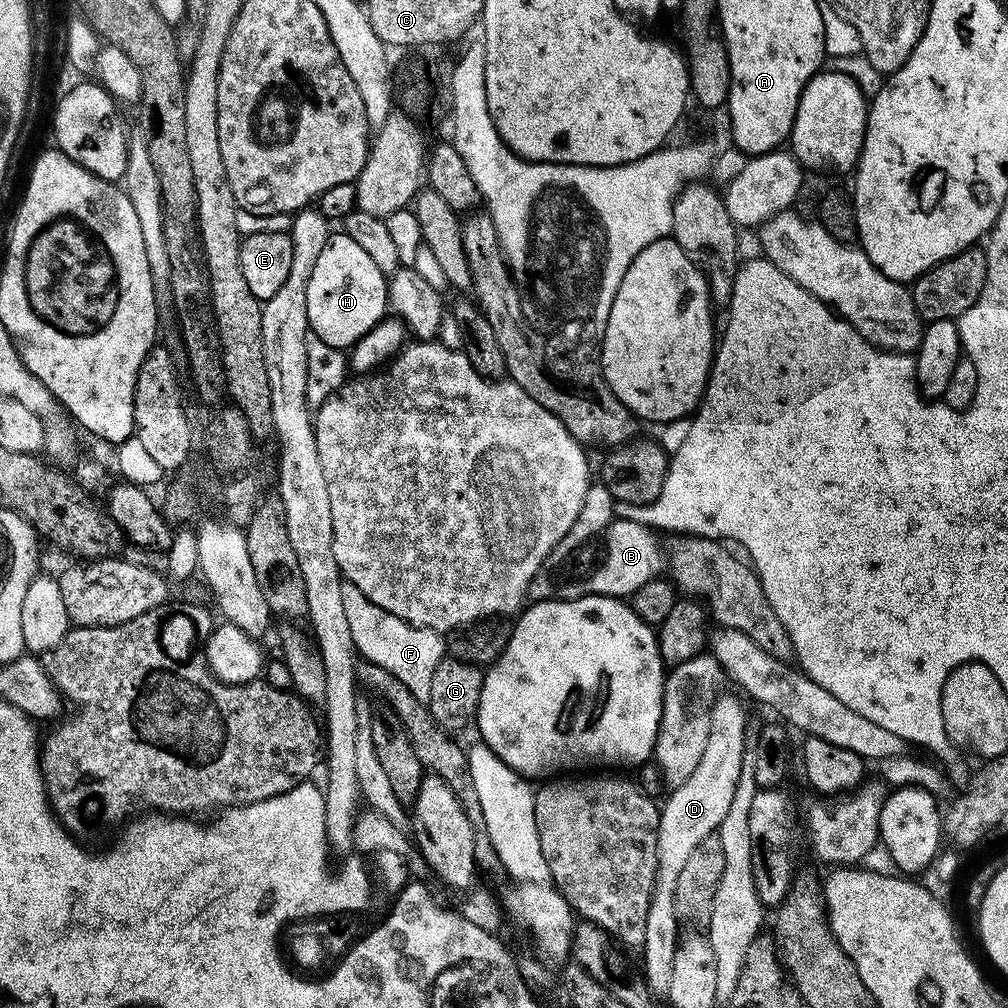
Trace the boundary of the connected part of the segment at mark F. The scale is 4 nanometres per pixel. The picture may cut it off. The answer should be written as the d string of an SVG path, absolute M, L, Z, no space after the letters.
M347 582L342 586L342 606L346 609L346 622L350 622L350 634L357 653L367 663L382 666L382 670L394 674L394 678L414 694L414 698L427 702L434 670L438 670L438 662L446 656L445 637L433 628L416 628L382 610L382 606L374 606L358 586Z

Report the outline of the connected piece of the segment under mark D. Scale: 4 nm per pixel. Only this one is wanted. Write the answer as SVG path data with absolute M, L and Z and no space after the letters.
M721 695L712 707L710 714L710 738L706 738L706 750L702 750L702 758L698 767L682 786L671 789L667 793L668 801L660 808L660 825L658 834L658 870L656 885L652 891L650 914L646 916L646 938L642 955L644 955L644 972L646 983L653 993L667 993L670 986L670 974L674 966L674 954L678 947L676 934L682 926L675 908L675 887L681 871L685 868L689 855L697 849L698 844L707 836L719 829L722 818L726 818L726 810L730 810L730 802L734 802L734 790L738 787L738 774L742 774L742 762L750 748L750 732L748 736L748 716L744 713L744 704L736 696Z

